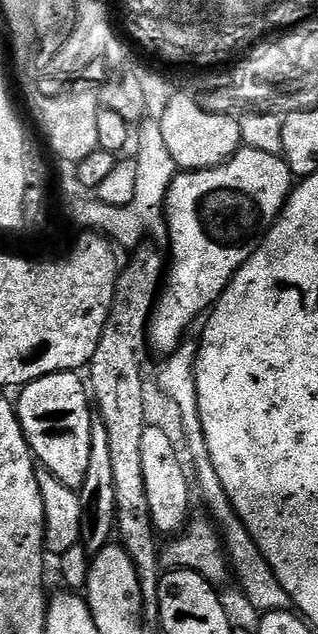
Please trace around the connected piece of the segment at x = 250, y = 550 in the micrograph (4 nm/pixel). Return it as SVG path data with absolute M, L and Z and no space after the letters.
M181 344L179 349L167 354L163 358L164 366L160 369L156 381L160 389L176 404L180 412L180 429L184 432L184 441L188 444L188 453L192 456L192 465L196 468L194 473L194 485L204 496L204 505L208 508L207 516L222 530L222 544L226 550L226 556L230 562L231 572L240 580L244 588L244 597L259 611L284 611L289 608L290 602L286 591L278 583L278 579L272 573L272 568L266 563L266 559L260 554L260 549L254 543L252 536L246 531L246 527L240 522L240 516L228 501L226 491L222 491L222 483L218 480L218 473L214 471L214 465L210 463L210 453L204 442L202 423L198 415L198 391L196 390L196 350L195 344Z

